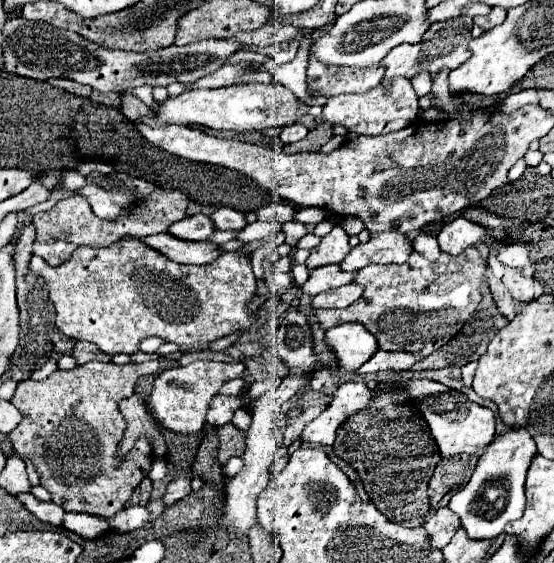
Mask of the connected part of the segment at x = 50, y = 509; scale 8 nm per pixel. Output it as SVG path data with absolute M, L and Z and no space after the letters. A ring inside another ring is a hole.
M22 492L16 496L30 514L34 514L38 520L48 522L52 526L62 526L64 520L64 510L62 506L54 504L54 502L40 502L38 498L34 498L30 492Z

